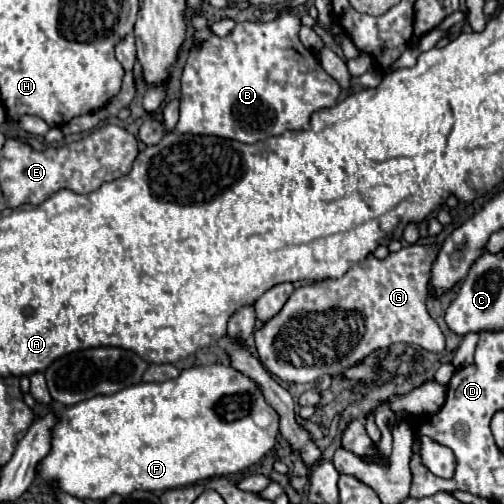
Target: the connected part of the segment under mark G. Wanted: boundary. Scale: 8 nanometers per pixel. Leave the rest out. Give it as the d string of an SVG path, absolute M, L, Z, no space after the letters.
M407 244L399 252L389 252L389 256L383 260L375 258L375 254L369 254L365 260L353 264L341 278L323 278L297 288L281 312L267 320L253 334L261 364L279 380L313 382L323 376L333 376L351 364L357 364L375 348L389 348L397 342L407 342L427 352L443 352L445 336L425 308L429 272L435 256L435 244Z

